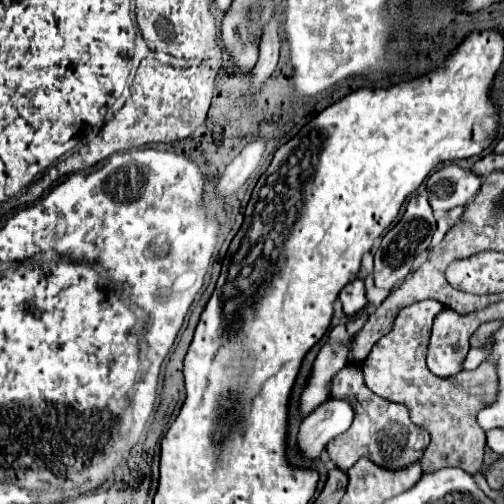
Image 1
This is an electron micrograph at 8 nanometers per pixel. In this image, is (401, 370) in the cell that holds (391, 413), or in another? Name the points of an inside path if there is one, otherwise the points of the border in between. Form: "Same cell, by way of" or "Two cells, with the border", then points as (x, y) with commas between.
Two cells, with the border (360, 366), (364, 384), (374, 394), (390, 402), (406, 406), (410, 413), (410, 420), (418, 428), (425, 430), (429, 434), (430, 441), (421, 459)

